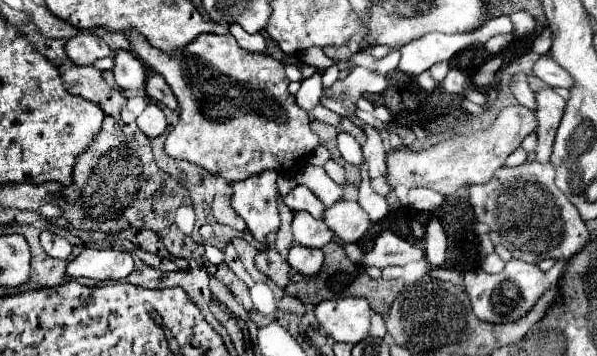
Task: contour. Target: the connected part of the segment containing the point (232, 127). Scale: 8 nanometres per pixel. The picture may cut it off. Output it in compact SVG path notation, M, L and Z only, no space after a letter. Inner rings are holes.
M133 31L125 37L133 51L165 77L179 101L179 123L165 141L169 157L201 165L231 183L267 169L281 175L295 175L297 165L303 167L319 145L319 137L309 127L309 113L287 91L289 79L285 65L269 55L241 49L231 33L203 33L179 49L177 55L167 55L151 47Z

